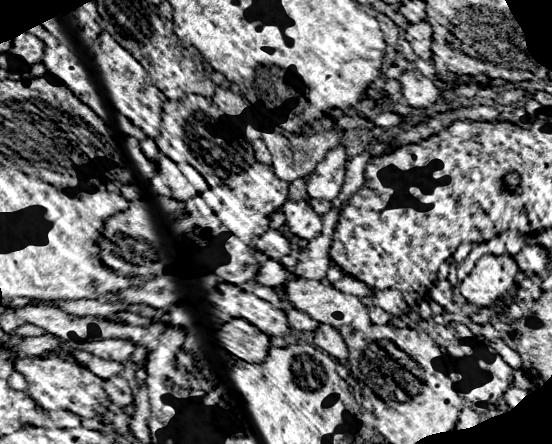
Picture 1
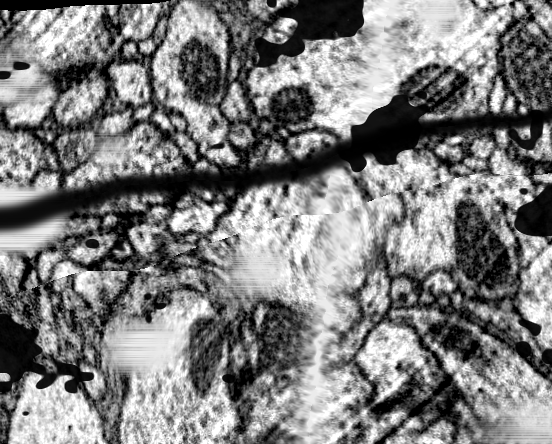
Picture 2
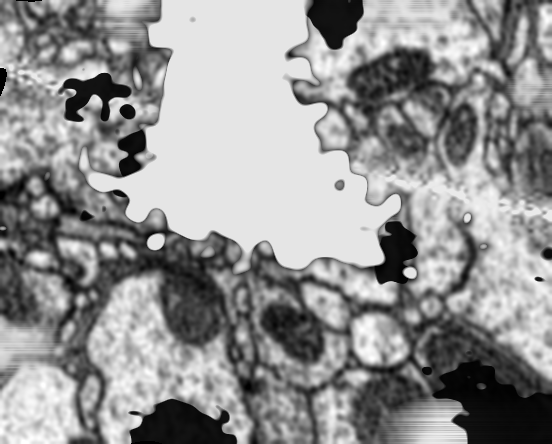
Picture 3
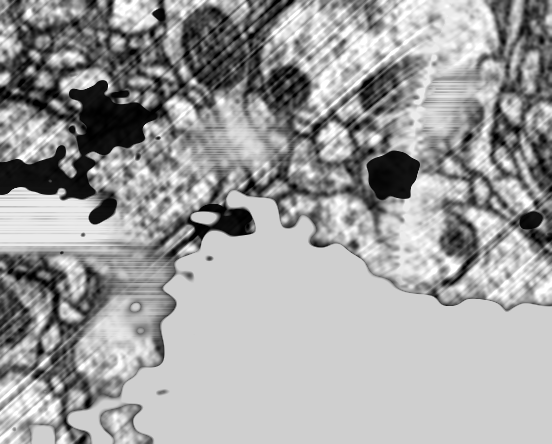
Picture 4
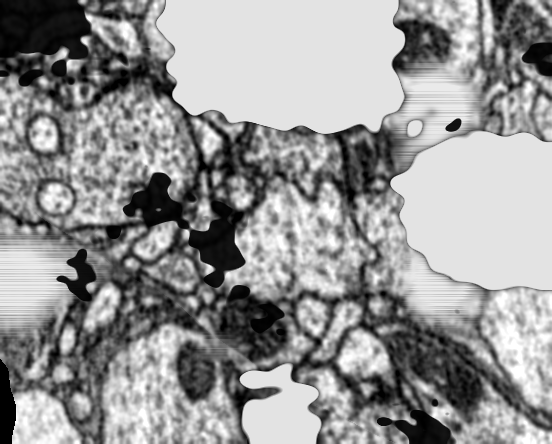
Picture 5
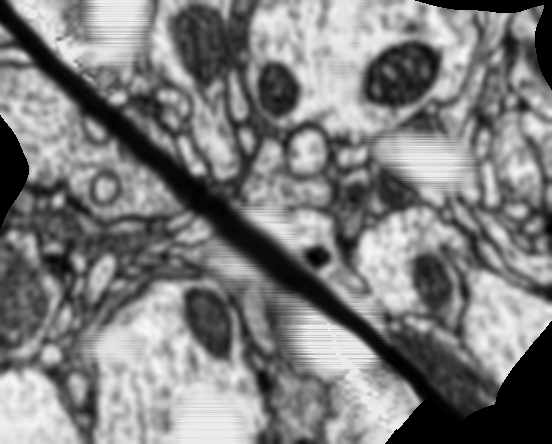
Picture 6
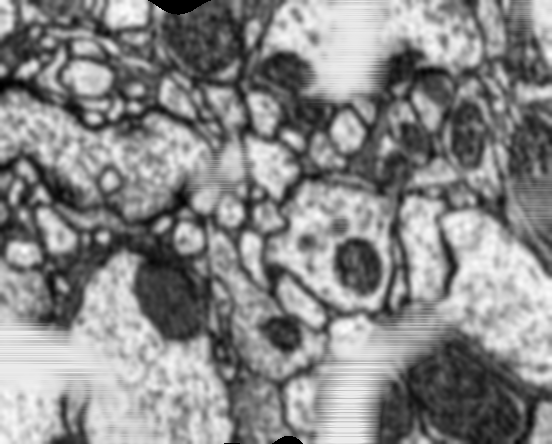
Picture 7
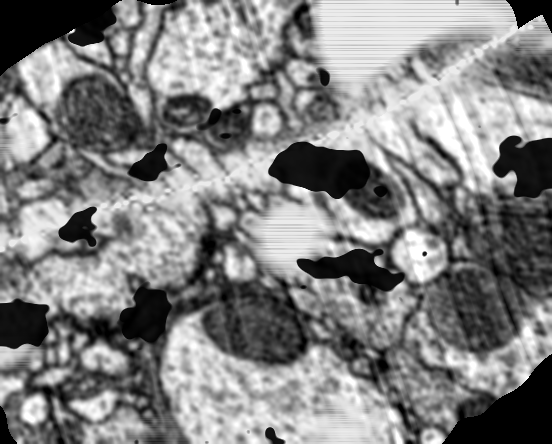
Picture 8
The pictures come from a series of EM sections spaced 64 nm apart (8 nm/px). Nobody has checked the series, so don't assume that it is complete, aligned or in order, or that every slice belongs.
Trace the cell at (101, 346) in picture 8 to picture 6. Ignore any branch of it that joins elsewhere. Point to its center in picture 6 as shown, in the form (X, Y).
(103, 273)

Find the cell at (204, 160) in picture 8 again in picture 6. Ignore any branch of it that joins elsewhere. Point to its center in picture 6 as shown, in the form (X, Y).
(239, 106)

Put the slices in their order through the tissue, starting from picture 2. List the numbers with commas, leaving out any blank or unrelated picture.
2, 5, 6, 1, 4, 3, 7, 8

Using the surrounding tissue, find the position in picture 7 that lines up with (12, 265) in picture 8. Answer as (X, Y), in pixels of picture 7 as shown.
(14, 95)

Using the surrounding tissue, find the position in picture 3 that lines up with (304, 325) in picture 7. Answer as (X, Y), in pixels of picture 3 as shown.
(324, 321)

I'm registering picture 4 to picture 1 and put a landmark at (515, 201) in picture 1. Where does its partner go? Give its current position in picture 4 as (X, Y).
(51, 140)

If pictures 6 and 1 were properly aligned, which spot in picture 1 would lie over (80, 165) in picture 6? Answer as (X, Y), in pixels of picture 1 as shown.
(518, 140)

